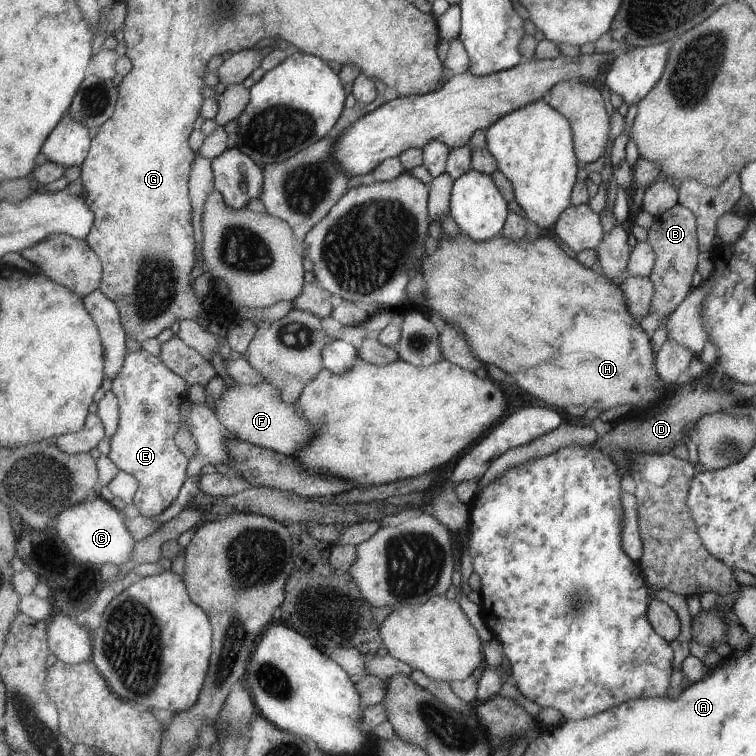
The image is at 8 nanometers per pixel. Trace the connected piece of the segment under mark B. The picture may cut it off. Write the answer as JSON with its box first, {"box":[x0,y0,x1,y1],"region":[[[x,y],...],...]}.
{"box":[647,204,699,321],"region":[[[675,204],[654,219],[648,231],[647,241],[655,252],[654,268],[649,276],[655,288],[650,313],[658,317],[660,321],[666,320],[688,296],[690,280],[692,280],[692,274],[696,272],[699,242],[696,216],[691,209],[682,204]]]}

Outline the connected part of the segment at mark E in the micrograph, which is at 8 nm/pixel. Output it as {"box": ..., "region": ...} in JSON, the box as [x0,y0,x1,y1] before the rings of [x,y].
{"box":[108,349,188,517],"region":[[[140,349],[126,352],[123,366],[112,380],[111,391],[119,400],[119,424],[110,439],[108,456],[120,471],[132,474],[138,480],[130,511],[145,517],[158,517],[174,502],[188,476],[188,458],[174,442],[174,432],[178,430],[178,406],[186,394],[186,381],[170,372],[158,356]]]}

